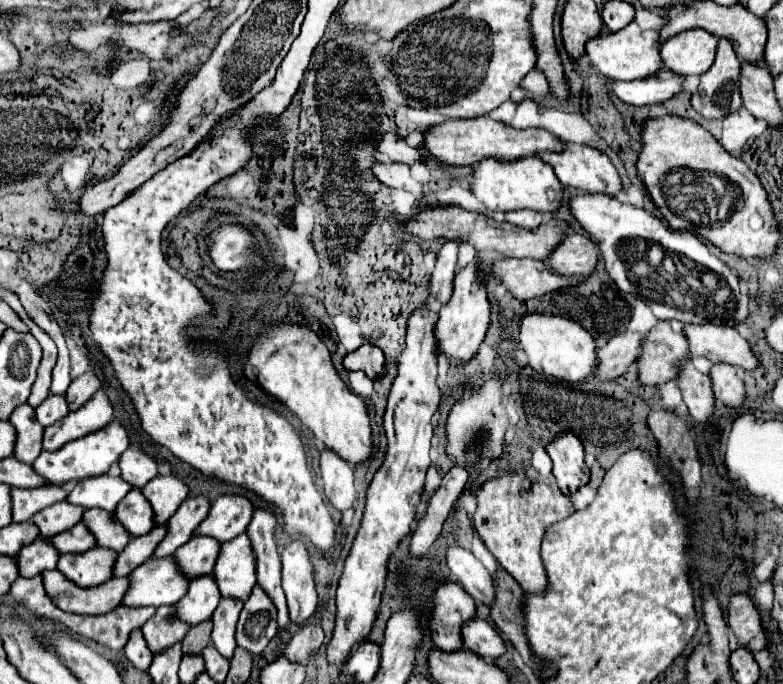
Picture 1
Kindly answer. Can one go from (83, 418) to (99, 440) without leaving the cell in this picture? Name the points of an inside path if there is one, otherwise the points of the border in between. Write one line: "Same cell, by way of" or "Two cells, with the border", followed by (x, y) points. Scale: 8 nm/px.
Two cells, with the border (43, 450), (49, 452), (57, 451), (76, 439), (84, 438), (86, 435), (94, 433), (94, 431), (103, 429), (114, 419)

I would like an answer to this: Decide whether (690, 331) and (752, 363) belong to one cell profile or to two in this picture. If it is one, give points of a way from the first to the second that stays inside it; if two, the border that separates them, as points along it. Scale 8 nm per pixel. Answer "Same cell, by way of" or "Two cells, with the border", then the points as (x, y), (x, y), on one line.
Same cell, by way of (720, 348)

